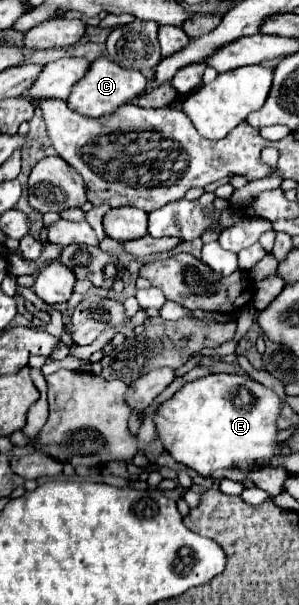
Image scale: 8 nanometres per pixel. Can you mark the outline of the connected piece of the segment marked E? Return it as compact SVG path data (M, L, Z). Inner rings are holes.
M213 373L213 375L207 375L207 377L201 377L201 379L197 379L197 381L187 383L181 391L177 391L171 399L167 399L167 401L161 405L161 409L155 413L155 425L157 425L157 435L159 435L159 439L163 441L165 449L169 451L169 455L171 455L177 463L183 463L185 467L197 471L201 477L211 477L211 473L217 471L217 469L245 469L245 471L251 471L251 469L255 469L255 467L269 465L269 461L271 461L273 455L275 455L275 449L279 447L279 443L275 441L275 437L277 437L277 431L279 431L279 429L277 429L277 419L279 419L279 415L281 415L281 407L283 407L283 403L281 403L281 399L277 397L277 393L273 393L273 391L267 389L265 385L253 381L251 377L243 377L243 375L215 375L215 373Z

